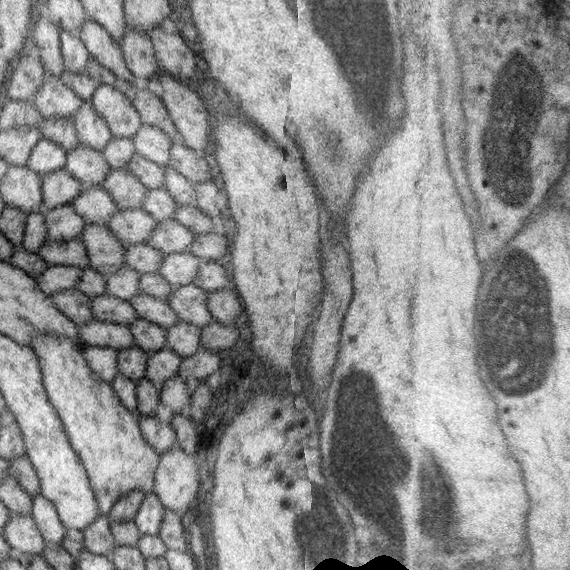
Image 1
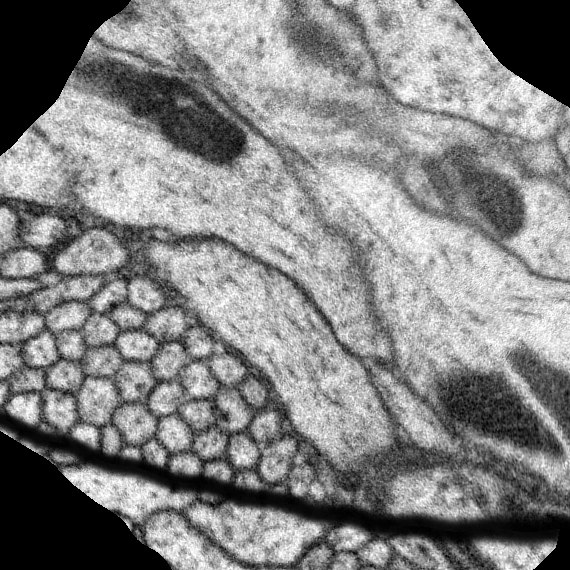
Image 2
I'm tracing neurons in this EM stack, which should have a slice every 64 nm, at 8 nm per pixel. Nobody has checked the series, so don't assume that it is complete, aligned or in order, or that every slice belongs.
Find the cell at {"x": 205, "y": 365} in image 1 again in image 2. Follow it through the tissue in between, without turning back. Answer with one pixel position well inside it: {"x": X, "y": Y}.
{"x": 277, "y": 460}

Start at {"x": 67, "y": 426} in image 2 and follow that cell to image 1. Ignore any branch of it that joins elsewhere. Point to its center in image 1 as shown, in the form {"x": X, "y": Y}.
{"x": 59, "y": 189}

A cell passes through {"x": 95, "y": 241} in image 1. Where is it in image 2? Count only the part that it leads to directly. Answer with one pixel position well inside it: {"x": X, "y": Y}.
{"x": 136, "y": 423}

